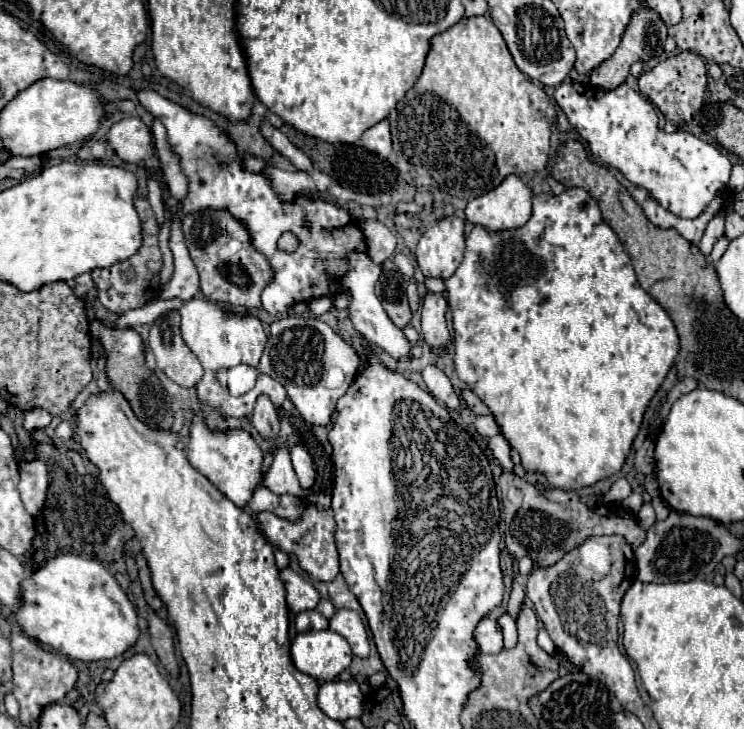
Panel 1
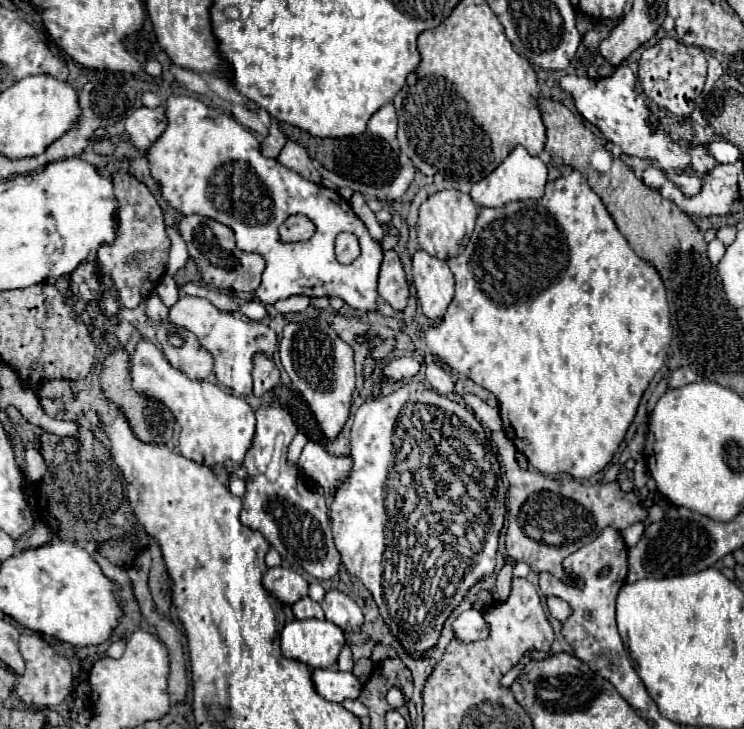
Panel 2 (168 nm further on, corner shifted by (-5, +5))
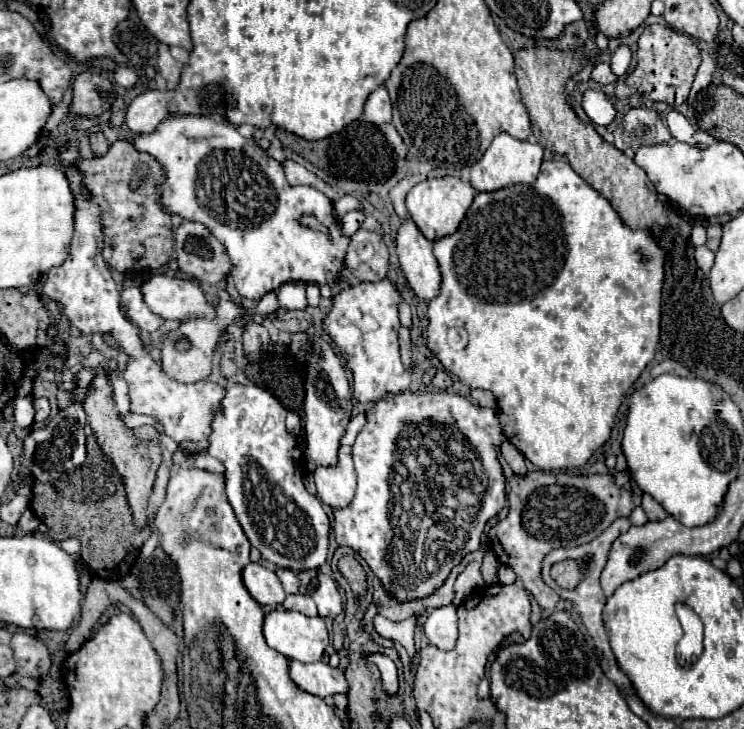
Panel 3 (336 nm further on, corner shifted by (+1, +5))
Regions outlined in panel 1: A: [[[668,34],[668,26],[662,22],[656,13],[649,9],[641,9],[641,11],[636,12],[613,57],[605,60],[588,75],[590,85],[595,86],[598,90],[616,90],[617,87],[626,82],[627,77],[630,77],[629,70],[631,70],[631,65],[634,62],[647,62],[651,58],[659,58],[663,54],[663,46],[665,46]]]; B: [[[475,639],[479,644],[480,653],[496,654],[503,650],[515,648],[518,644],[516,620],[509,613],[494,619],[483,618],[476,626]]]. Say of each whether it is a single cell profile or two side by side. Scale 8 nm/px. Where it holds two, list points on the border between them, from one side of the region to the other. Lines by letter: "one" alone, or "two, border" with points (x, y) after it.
A: one
B: two, border (496, 619), (496, 623), (502, 632), (504, 646)

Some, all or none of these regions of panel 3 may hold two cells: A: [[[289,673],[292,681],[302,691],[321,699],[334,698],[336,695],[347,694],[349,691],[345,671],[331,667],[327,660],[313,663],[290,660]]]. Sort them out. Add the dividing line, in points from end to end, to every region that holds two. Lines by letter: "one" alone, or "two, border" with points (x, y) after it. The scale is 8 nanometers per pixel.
A: one

